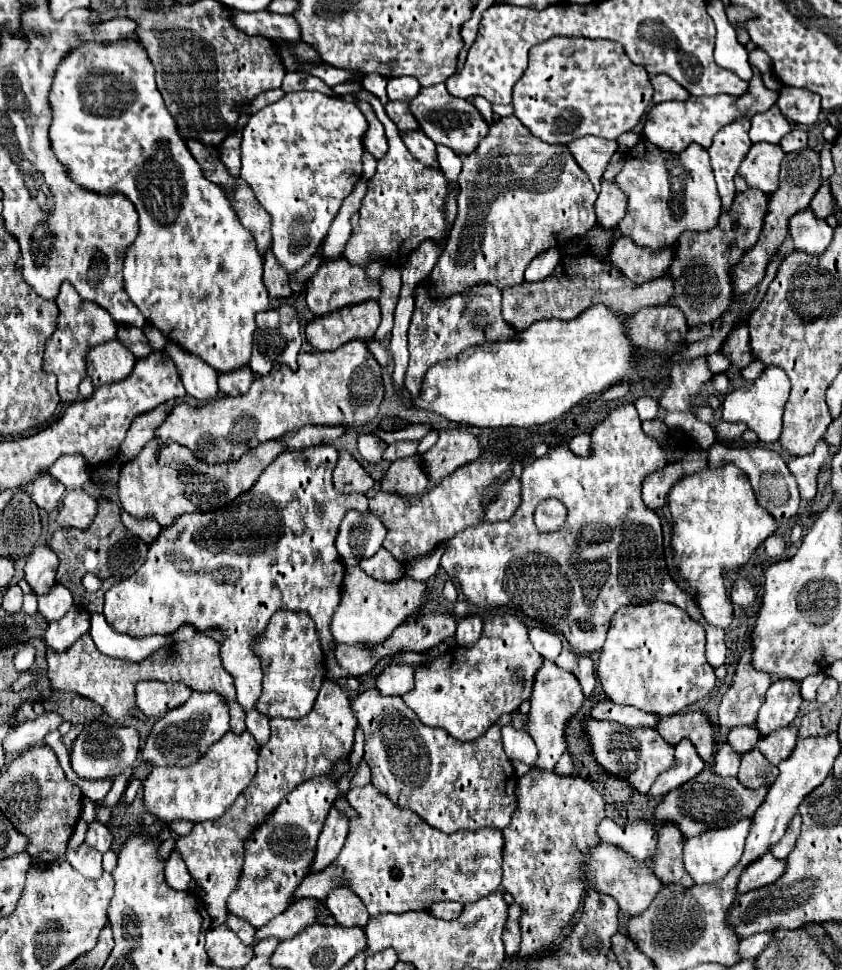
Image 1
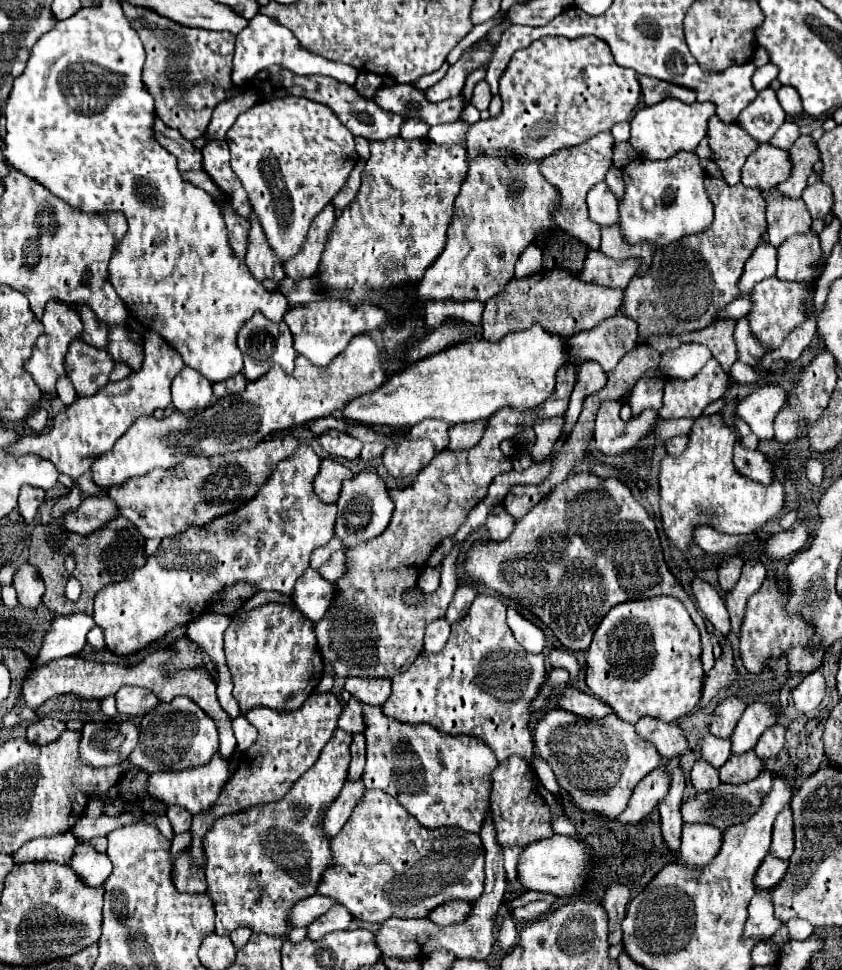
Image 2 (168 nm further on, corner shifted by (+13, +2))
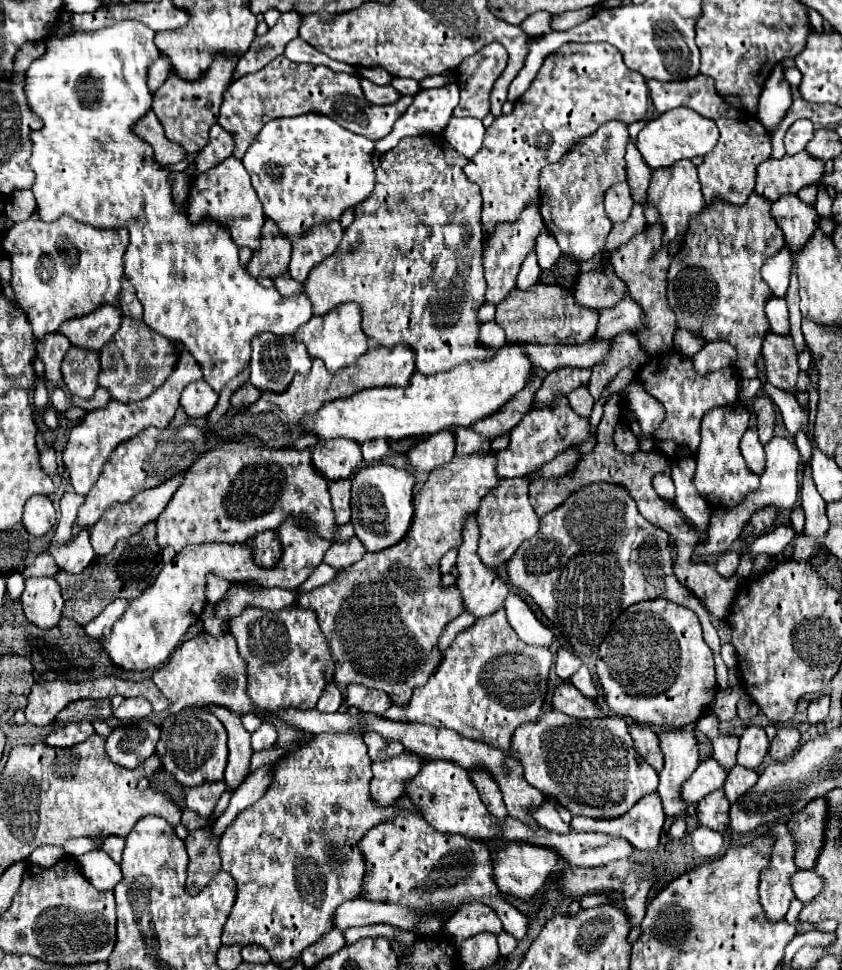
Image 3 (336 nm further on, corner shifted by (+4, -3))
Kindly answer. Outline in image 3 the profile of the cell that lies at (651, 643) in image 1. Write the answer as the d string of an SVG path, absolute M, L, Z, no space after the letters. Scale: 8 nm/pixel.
M665 599L641 601L619 615L599 647L595 673L611 711L637 725L647 725L657 731L681 729L695 723L709 709L717 693L713 651L701 635L701 623L695 611Z

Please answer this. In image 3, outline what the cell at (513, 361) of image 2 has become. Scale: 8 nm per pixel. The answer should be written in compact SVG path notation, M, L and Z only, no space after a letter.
M503 345L495 351L491 359L473 359L457 365L449 371L439 371L433 375L413 373L407 387L379 387L379 389L365 389L357 395L335 399L333 403L327 403L321 407L313 419L305 419L303 429L305 433L315 433L321 441L333 439L333 437L345 437L353 439L357 443L363 443L367 439L405 439L405 437L421 437L421 435L433 435L437 431L449 429L453 425L459 427L471 427L477 419L485 419L499 411L515 393L519 393L533 377L535 369L531 359L525 353L525 345Z

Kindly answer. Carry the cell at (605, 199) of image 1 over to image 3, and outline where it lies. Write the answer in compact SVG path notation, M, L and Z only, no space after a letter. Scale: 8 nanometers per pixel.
M615 183L613 187L607 189L605 193L605 213L613 223L625 221L629 217L629 211L633 207L633 199L629 193L629 185L623 183Z

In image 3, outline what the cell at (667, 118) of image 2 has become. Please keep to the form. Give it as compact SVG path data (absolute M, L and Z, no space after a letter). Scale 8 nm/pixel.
M677 107L659 115L657 119L649 121L643 127L643 131L637 137L637 149L641 151L645 163L651 169L657 169L657 167L669 167L679 159L693 159L697 155L707 155L715 147L717 139L719 139L719 129L713 119L701 117L699 113L687 107Z

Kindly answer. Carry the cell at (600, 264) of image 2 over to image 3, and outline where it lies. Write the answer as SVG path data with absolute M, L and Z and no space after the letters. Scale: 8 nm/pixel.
M609 261L595 271L579 273L579 279L573 287L573 295L579 305L593 307L599 311L605 307L613 307L613 303L619 303L625 293L625 281L617 279L615 269Z

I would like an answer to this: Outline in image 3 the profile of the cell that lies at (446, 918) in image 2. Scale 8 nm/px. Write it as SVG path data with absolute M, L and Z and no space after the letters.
M463 903L443 927L443 935L457 947L463 939L469 939L481 931L489 931L499 935L503 931L503 923L491 907L481 903Z

